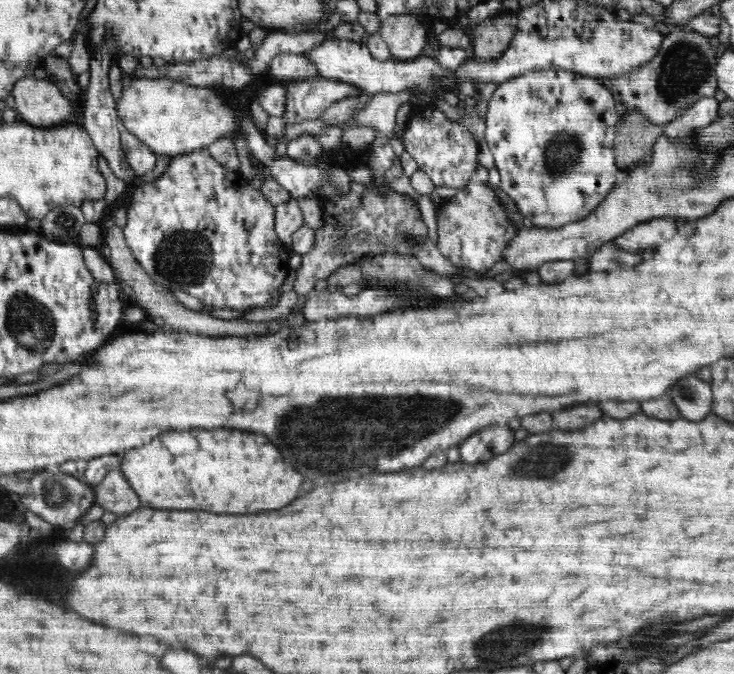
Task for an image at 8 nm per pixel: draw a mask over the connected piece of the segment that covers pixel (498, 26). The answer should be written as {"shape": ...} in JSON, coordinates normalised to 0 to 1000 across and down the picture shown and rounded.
{"shape":[[[687,18],[643,39],[638,46],[642,53],[640,83],[659,92],[684,86],[704,43],[703,21]]]}

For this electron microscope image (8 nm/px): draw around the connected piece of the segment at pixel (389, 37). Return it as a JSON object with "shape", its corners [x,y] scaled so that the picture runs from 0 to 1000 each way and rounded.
{"shape":[[[560,21],[529,24],[518,46],[538,89],[569,88],[580,71],[580,39]]]}

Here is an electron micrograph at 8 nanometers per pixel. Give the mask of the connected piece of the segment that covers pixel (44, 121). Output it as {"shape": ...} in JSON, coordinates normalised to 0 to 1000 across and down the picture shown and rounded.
{"shape":[[[46,114],[30,116],[22,122],[16,134],[20,159],[27,180],[46,188],[74,190],[94,184],[94,175],[99,172],[106,159],[101,151],[82,141],[82,132],[68,122],[65,116],[49,117]]]}

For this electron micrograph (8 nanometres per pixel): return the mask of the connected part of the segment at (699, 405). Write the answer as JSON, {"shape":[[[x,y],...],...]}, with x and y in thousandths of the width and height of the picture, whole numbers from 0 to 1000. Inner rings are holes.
{"shape":[[[948,558],[926,561],[913,576],[913,589],[918,593],[918,599],[924,602],[926,614],[932,620],[946,623],[946,626],[965,617],[971,593],[969,573],[948,561]]]}

